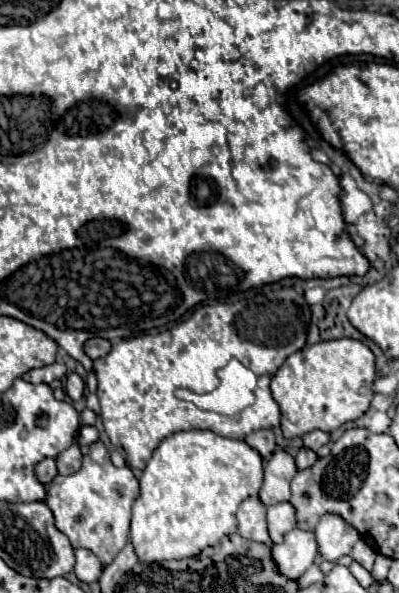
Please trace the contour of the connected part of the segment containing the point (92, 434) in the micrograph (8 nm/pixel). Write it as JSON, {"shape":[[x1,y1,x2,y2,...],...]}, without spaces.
{"shape":[[81,426,81,430,79,430,79,436,77,436,77,444,93,444,95,440,99,438,99,434,97,434,97,430,95,430,95,426]]}

